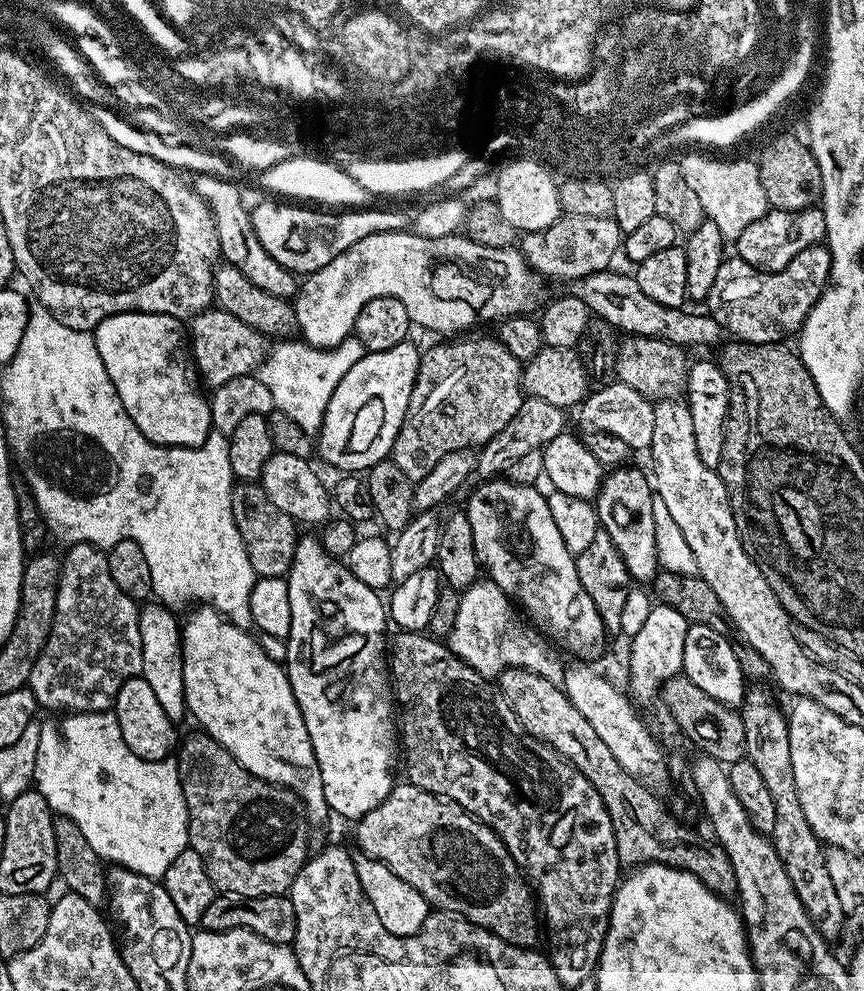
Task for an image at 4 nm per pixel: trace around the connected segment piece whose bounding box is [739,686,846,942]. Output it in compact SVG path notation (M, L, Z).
M752 686L745 691L744 703L739 709L746 730L746 758L758 766L758 774L762 774L770 789L770 798L774 798L774 830L770 839L775 852L786 866L786 874L815 928L825 940L834 942L842 932L846 915L828 873L822 841L814 834L810 822L806 822L802 802L798 802L794 766L790 766L790 734L785 709L776 705L770 689L760 687L764 686Z

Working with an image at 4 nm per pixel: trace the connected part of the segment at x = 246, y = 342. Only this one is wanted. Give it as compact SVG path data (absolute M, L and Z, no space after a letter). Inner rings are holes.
M205 309L191 319L191 324L190 352L197 373L207 387L215 388L232 378L255 373L267 355L267 339L224 309Z

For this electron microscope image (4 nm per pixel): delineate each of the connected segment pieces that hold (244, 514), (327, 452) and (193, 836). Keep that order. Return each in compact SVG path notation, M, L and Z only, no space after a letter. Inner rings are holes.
M240 482L232 490L232 517L234 526L238 526L238 534L242 534L242 542L246 546L246 558L250 558L250 566L257 577L287 577L298 539L297 521L285 514L279 506L274 506L270 498L266 498L264 489L256 482Z
M406 339L398 346L390 346L388 352L365 352L358 362L354 362L354 366L350 366L350 370L346 370L346 378L338 382L318 433L318 456L320 452L321 458L330 467L341 468L339 471L344 474L360 474L391 457L394 442L405 423L412 384L416 381L422 355L421 349L416 349L412 343L411 339Z
M195 730L188 737L186 735L178 744L178 759L176 760L177 770L180 771L180 780L182 790L185 794L185 802L188 807L188 847L195 850L199 856L207 862L208 873L212 879L212 885L215 886L217 893L231 894L233 896L283 896L291 889L296 875L302 870L305 860L310 855L308 849L308 832L310 825L308 817L304 814L304 805L300 803L299 798L291 792L289 788L281 788L278 784L267 784L262 778L250 774L241 766L237 760L230 755L214 738L210 738L207 732Z

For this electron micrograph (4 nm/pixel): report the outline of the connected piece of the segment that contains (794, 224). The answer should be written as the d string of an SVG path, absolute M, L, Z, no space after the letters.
M820 206L803 208L801 212L783 212L772 208L762 218L750 222L746 230L734 241L735 255L754 266L758 272L777 272L790 262L802 250L817 247L826 237L826 218L824 209Z

